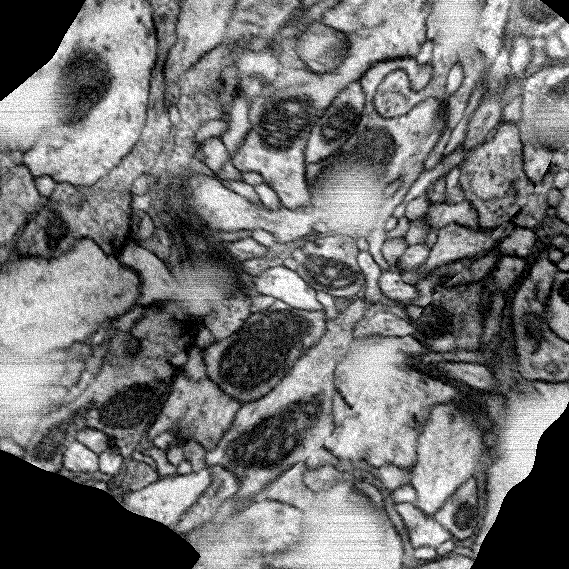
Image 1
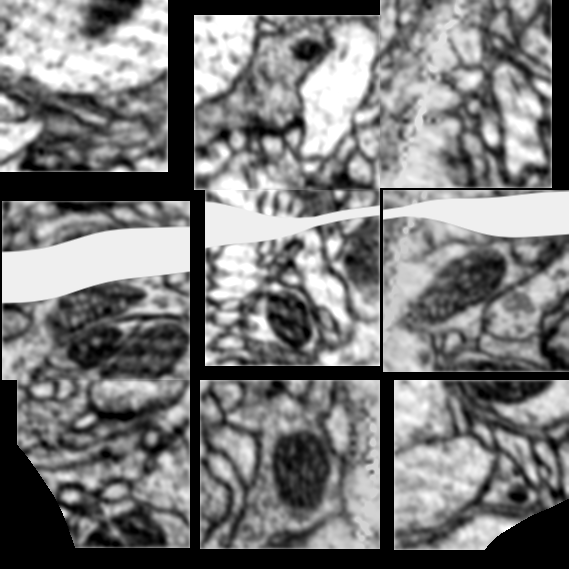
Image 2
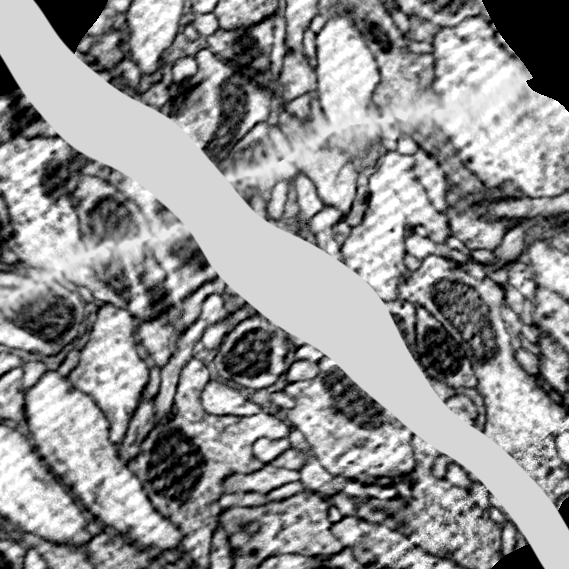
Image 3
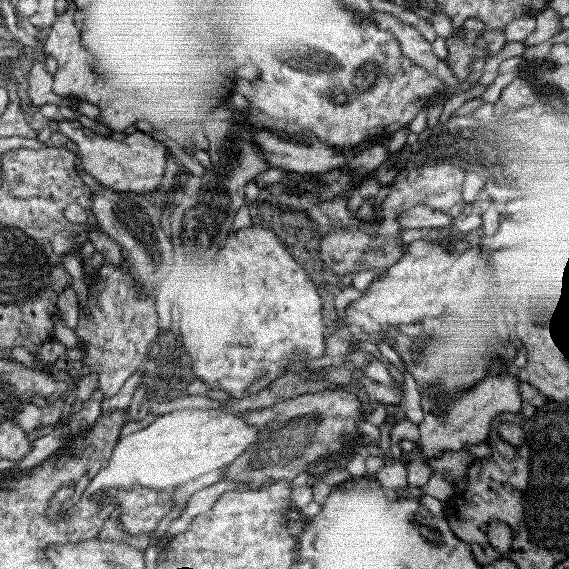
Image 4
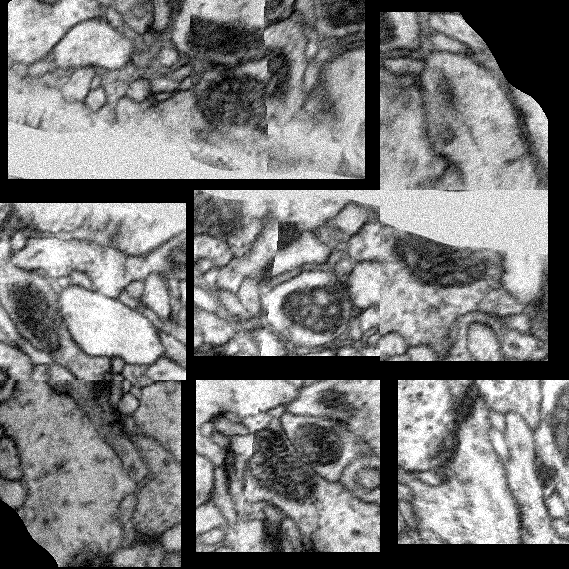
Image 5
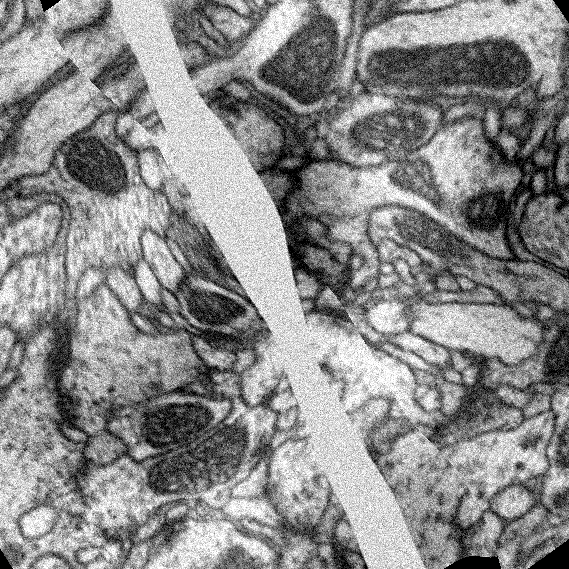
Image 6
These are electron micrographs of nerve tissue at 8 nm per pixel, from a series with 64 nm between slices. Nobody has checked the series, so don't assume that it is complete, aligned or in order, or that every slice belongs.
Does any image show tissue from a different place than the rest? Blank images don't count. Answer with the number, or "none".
4

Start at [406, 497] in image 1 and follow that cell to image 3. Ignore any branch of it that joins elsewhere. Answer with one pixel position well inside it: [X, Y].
[32, 371]

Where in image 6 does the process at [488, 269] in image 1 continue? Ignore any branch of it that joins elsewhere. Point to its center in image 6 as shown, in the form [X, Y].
[88, 281]

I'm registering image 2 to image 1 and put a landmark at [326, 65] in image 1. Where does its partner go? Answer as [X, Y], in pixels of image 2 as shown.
[27, 330]

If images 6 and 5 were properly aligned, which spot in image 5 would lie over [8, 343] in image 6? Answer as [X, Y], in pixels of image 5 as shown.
[513, 420]

